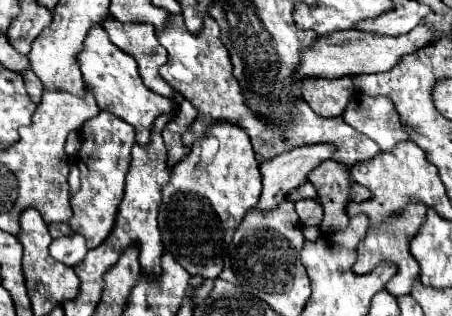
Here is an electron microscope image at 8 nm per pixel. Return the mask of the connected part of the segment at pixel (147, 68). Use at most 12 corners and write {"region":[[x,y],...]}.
{"region":[[152,25],[102,27],[118,49],[136,59],[150,91],[178,101],[158,73],[168,59]]}

